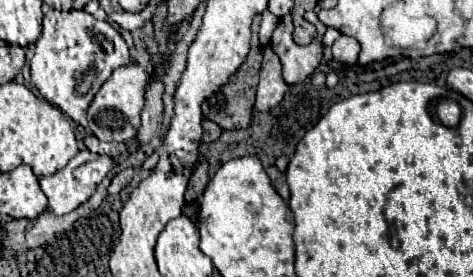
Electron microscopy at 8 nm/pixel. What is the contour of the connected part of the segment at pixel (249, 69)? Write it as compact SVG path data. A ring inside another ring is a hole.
M256 17L254 23L252 23L252 45L250 45L250 53L248 53L246 63L232 77L232 81L228 85L224 85L216 95L212 95L202 107L206 119L218 123L222 129L244 129L244 127L250 125L252 111L254 111L254 101L256 101L258 73L260 73L260 63L262 63L262 53L260 53L260 43L258 43L258 25L260 25L260 17Z

